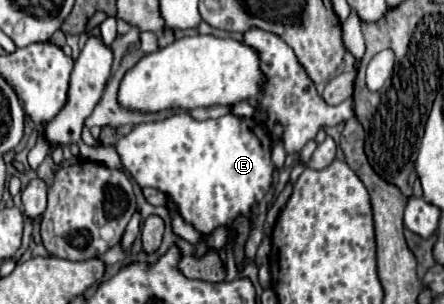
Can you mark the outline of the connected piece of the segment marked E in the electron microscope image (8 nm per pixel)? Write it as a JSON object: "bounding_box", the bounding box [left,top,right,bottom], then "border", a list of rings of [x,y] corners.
{"bounding_box":[115,112,271,234],"border":[[[181,112],[167,120],[143,122],[137,124],[129,136],[119,138],[115,148],[121,164],[131,172],[139,186],[151,186],[165,192],[179,206],[183,220],[191,222],[203,234],[209,234],[217,226],[231,226],[239,214],[249,216],[251,208],[271,188],[271,138],[259,122],[253,120],[251,128],[251,120],[239,118],[235,114],[195,120],[189,112]]]}

